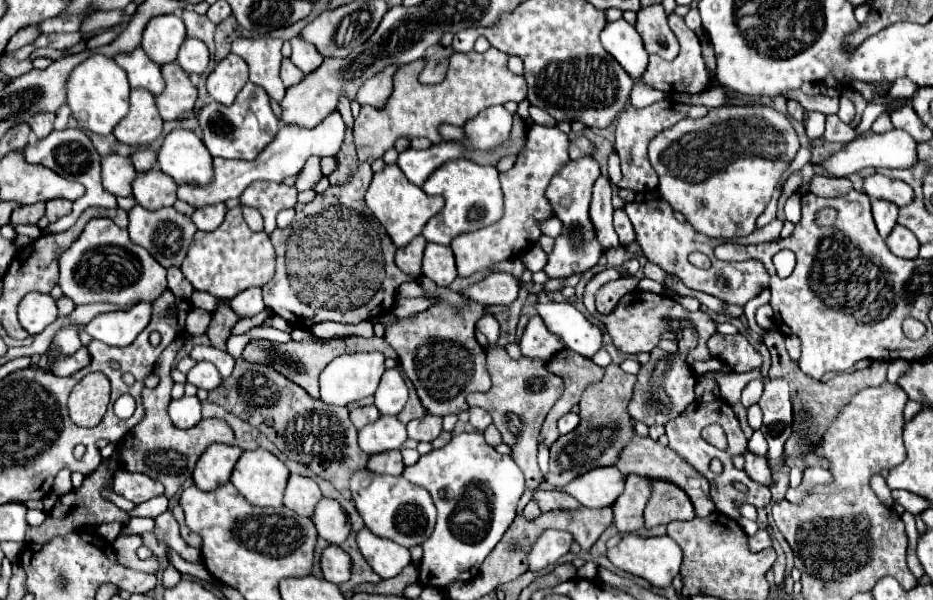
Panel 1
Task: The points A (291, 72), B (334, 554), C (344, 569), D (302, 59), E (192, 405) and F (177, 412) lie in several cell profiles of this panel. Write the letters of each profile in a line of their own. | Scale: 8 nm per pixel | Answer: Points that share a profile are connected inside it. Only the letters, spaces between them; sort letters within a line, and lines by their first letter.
A
B C
D
E F

